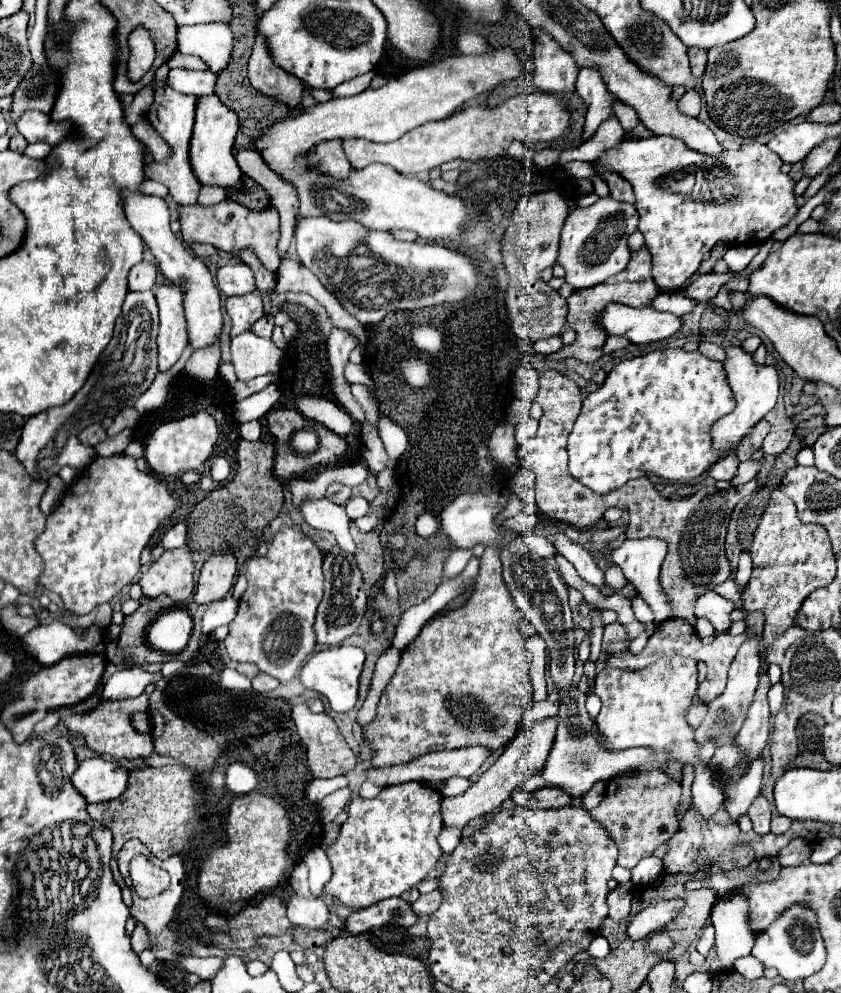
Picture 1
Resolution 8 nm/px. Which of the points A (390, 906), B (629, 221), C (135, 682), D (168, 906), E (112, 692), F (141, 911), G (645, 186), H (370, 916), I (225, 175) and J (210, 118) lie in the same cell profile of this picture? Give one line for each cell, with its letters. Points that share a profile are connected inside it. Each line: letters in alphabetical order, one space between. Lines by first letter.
A H
B
C E
D F
G
I J

